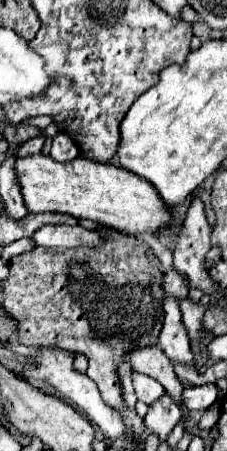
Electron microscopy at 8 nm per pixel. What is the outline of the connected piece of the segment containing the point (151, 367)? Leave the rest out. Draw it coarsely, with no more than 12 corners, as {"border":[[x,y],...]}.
{"border":[[139,348],[129,356],[137,372],[155,378],[183,412],[183,384],[161,348]]}

